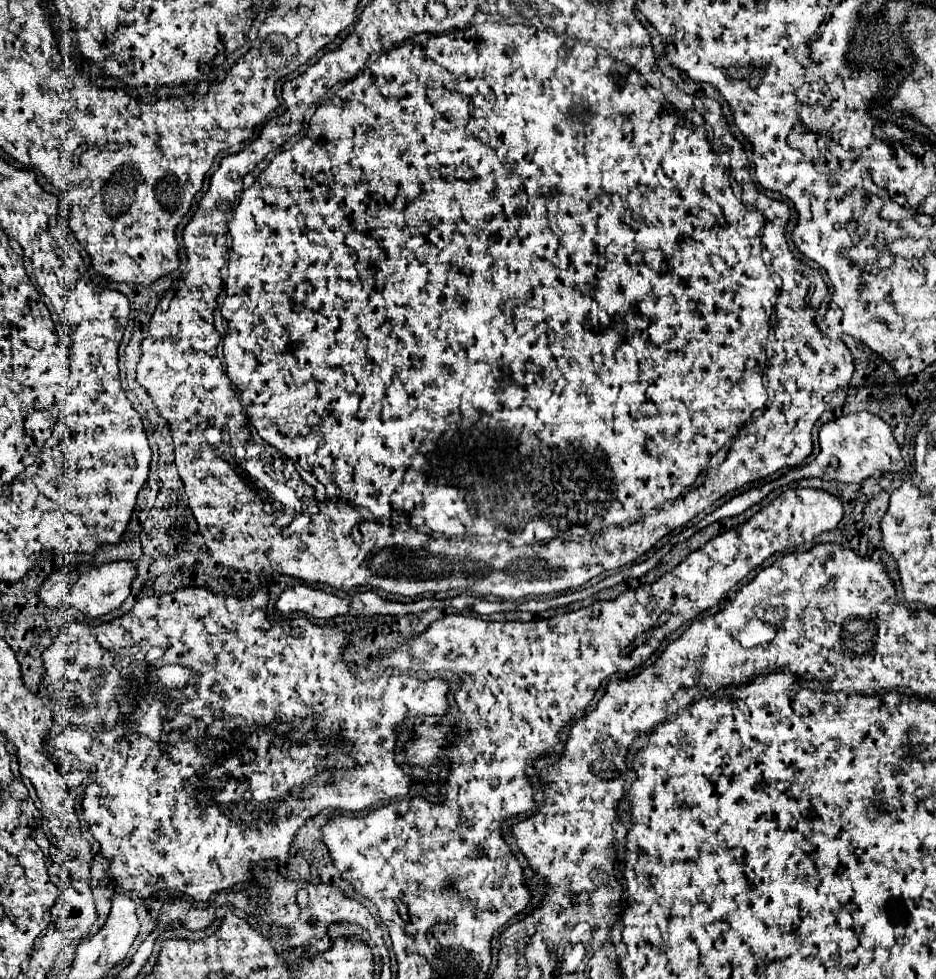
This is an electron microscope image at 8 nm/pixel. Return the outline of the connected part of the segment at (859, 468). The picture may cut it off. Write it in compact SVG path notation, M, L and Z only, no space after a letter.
M857 412L823 424L819 430L819 448L821 450L815 460L805 466L805 474L809 478L861 482L871 478L873 474L899 472L905 466L891 428L871 412Z

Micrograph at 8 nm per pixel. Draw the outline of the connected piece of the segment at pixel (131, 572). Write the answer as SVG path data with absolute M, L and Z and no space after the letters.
M119 560L119 562L107 562L101 566L89 566L89 564L81 564L75 568L67 568L67 570L57 570L53 572L41 586L39 590L39 598L45 606L49 608L57 608L63 604L73 604L75 608L79 608L83 614L97 618L103 614L109 614L113 610L117 610L129 596L131 592L131 582L137 576L135 564Z

